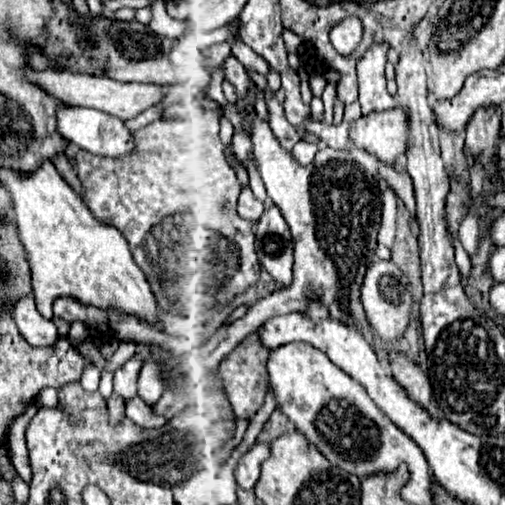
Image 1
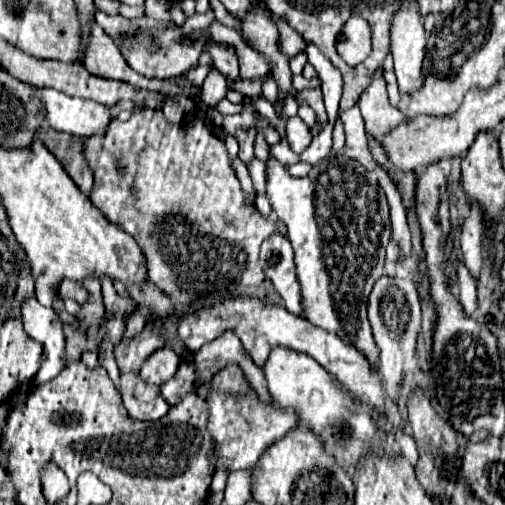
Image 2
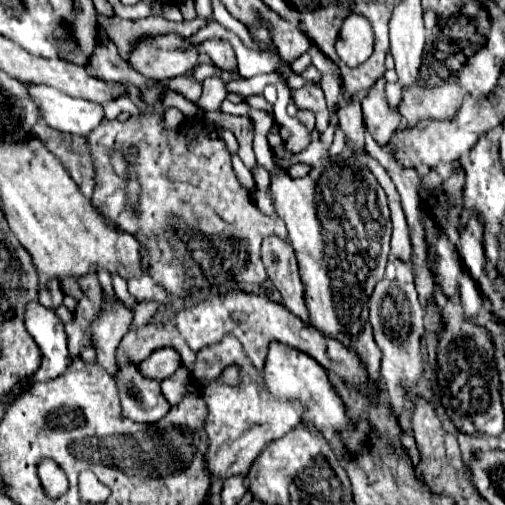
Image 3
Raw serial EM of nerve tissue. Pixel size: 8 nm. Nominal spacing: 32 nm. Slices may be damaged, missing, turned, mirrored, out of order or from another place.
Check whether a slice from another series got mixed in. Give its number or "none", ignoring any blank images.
none

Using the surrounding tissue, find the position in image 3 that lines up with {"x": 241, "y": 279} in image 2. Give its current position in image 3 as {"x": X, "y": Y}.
{"x": 241, "y": 279}

